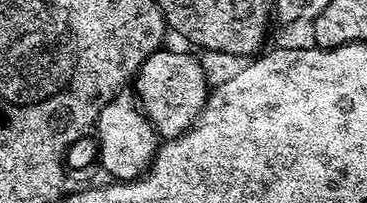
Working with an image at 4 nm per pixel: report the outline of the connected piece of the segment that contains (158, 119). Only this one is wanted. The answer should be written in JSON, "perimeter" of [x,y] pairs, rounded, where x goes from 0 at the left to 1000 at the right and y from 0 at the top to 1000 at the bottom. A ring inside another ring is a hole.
{"perimeter":[[[444,232],[425,246],[376,340],[360,438],[376,453],[373,512],[420,616],[433,680],[471,685],[510,655],[550,576],[578,453],[578,419],[561,404],[559,330],[523,266],[482,261],[474,241]]]}

